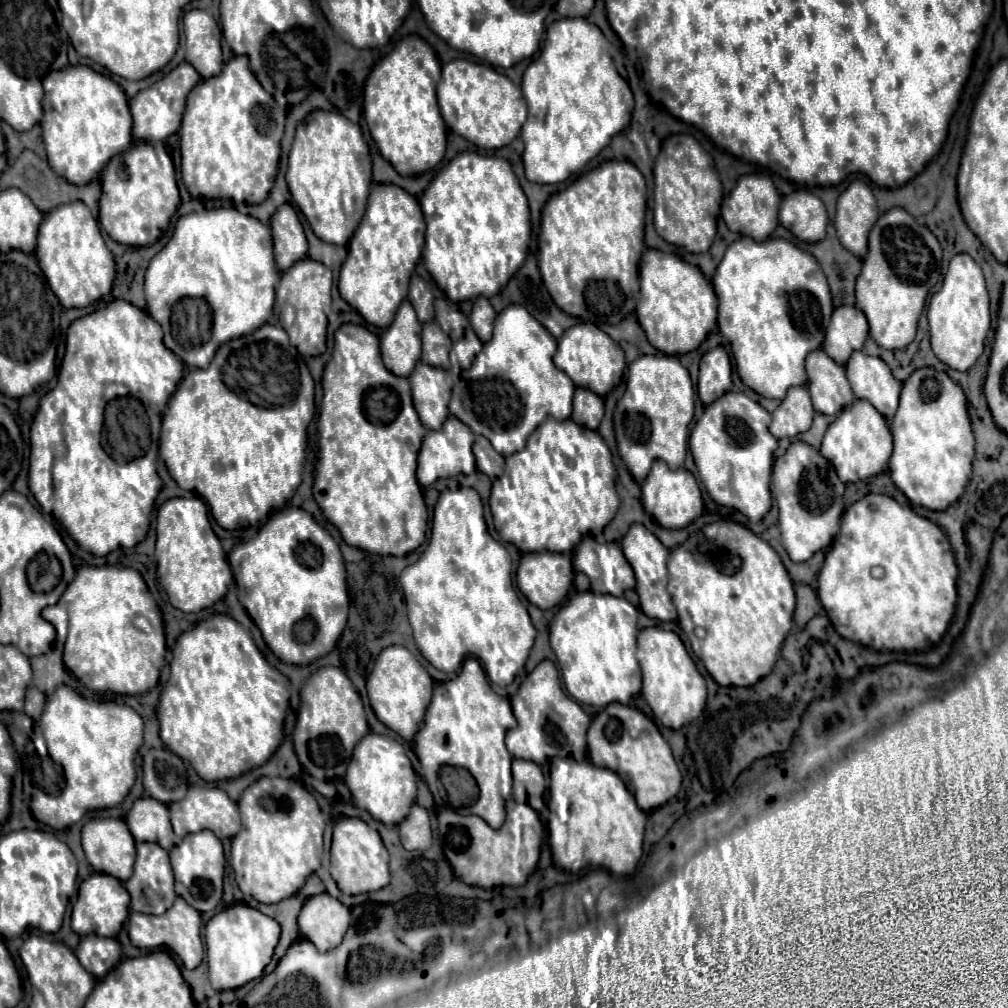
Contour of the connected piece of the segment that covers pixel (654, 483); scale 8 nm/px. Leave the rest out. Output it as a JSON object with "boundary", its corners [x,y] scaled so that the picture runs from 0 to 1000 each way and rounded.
{"boundary":[[[651,457],[645,471],[637,479],[637,501],[639,507],[661,525],[677,525],[698,508],[696,489],[690,473],[681,465],[667,467],[659,457]]]}

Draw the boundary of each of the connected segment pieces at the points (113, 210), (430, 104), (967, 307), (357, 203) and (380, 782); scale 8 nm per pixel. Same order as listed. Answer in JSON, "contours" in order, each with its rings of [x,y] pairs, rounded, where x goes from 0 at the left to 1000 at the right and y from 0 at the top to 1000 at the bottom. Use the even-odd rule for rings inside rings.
{"contours":[[[[139,141],[135,146],[109,158],[101,172],[99,223],[121,243],[145,245],[151,243],[169,223],[169,215],[179,203],[172,159],[161,142]]],[[[413,35],[399,38],[390,51],[378,58],[369,68],[369,72],[363,78],[361,86],[360,114],[367,126],[369,138],[373,140],[377,152],[381,158],[389,162],[389,166],[401,174],[409,176],[421,170],[431,168],[442,149],[442,124],[435,108],[433,100],[433,84],[438,78],[438,64],[431,53],[431,49]]],[[[950,251],[944,255],[935,287],[927,291],[921,301],[921,320],[925,348],[940,364],[958,368],[974,352],[976,336],[982,326],[982,295],[974,267],[960,251]]],[[[310,110],[294,126],[284,182],[310,229],[323,241],[343,243],[361,213],[369,182],[367,150],[357,126],[337,112]]],[[[365,727],[361,733],[357,733],[345,757],[341,775],[349,787],[351,799],[365,805],[381,818],[395,818],[397,813],[405,809],[413,793],[413,767],[401,749],[399,739],[383,729]]]]}

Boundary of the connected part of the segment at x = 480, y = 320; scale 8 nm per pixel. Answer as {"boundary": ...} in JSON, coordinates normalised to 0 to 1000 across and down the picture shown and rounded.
{"boundary":[[[476,295],[470,299],[470,307],[466,311],[466,320],[470,330],[474,332],[476,338],[484,338],[488,336],[488,320],[492,316],[492,309],[488,307],[486,299]]]}

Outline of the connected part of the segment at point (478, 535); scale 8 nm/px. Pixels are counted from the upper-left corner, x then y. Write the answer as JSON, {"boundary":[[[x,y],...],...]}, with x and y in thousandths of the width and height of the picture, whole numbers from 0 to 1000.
{"boundary":[[[454,483],[452,487],[442,485],[442,487],[437,491],[437,495],[435,495],[435,499],[433,499],[433,503],[431,503],[427,539],[425,539],[423,547],[419,549],[417,557],[413,557],[411,561],[407,561],[407,563],[403,563],[403,564],[399,566],[397,580],[399,580],[399,586],[401,586],[401,596],[403,596],[403,602],[405,602],[405,614],[407,614],[409,626],[411,626],[411,636],[413,636],[417,648],[425,654],[427,660],[431,660],[431,662],[437,664],[437,666],[450,668],[450,666],[454,666],[454,664],[458,662],[458,656],[460,656],[460,654],[470,652],[470,654],[474,654],[474,656],[478,658],[484,674],[486,674],[488,678],[492,678],[492,680],[506,680],[506,678],[510,676],[512,668],[520,664],[520,658],[522,658],[522,654],[524,654],[524,648],[526,648],[526,644],[528,644],[528,640],[530,640],[532,624],[530,624],[530,620],[528,620],[528,616],[526,616],[526,610],[524,610],[522,602],[518,600],[518,596],[516,596],[514,590],[510,588],[506,553],[504,553],[500,541],[494,539],[492,535],[488,535],[488,531],[484,529],[482,519],[480,519],[480,511],[478,511],[478,499],[476,499],[476,493],[474,493],[474,489],[472,489],[470,485],[466,485],[466,483]]]}

